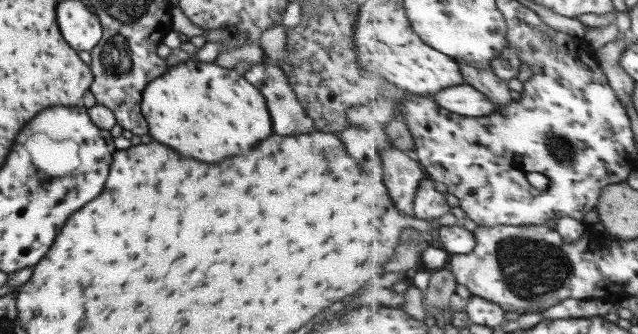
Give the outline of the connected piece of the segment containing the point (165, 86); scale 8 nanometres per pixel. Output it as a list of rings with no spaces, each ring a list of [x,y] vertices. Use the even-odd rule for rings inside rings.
[[[190,57],[188,60],[178,63],[175,67],[167,69],[167,71],[163,72],[161,77],[156,77],[145,85],[141,92],[140,105],[141,115],[143,115],[145,121],[147,121],[149,135],[153,137],[153,141],[163,143],[163,145],[171,147],[173,151],[177,151],[177,153],[181,153],[181,155],[187,155],[187,157],[193,157],[193,159],[199,159],[199,161],[205,161],[205,163],[217,163],[217,161],[221,161],[221,159],[225,159],[225,157],[231,157],[231,155],[237,155],[237,153],[245,153],[245,151],[249,151],[257,141],[261,141],[261,139],[265,139],[267,135],[271,135],[271,119],[269,119],[269,112],[267,111],[265,100],[259,93],[259,90],[253,87],[242,75],[238,75],[233,68],[223,68],[217,66],[215,62],[207,63],[197,61]]]

